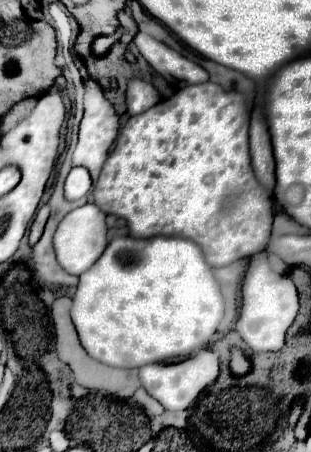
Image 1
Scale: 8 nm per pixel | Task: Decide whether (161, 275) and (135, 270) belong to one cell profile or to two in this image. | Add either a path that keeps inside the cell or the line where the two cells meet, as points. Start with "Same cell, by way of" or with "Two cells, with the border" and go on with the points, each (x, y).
Same cell, by way of (148, 273)

